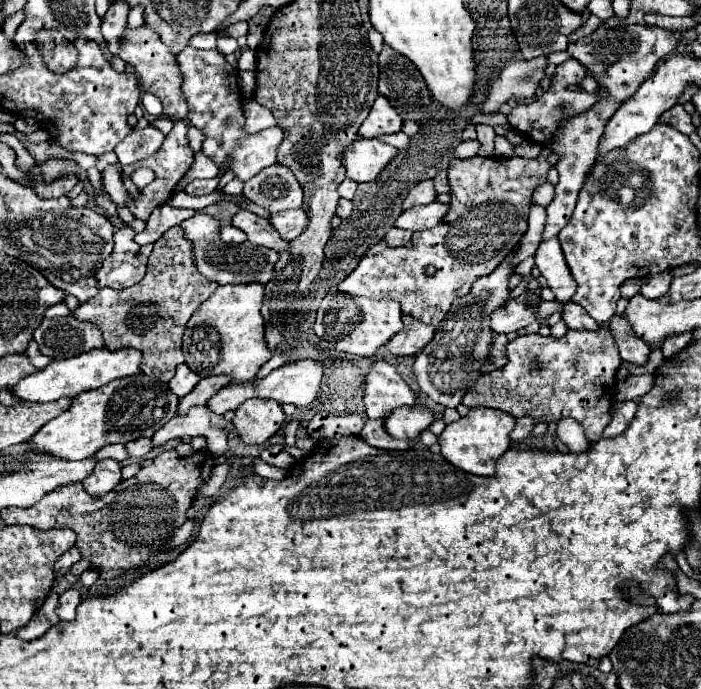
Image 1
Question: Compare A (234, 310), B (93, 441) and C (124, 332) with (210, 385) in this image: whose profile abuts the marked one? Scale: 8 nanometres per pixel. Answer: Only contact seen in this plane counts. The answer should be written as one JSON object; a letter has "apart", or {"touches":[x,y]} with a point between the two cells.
{"A":{"touches":[218,375]},"B":{"touches":[176,406]},"C":"apart"}

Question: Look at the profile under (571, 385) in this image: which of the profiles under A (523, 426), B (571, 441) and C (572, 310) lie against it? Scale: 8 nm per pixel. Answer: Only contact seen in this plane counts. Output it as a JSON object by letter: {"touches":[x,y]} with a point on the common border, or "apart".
{"A":{"touches":[528,415]},"B":{"touches":[578,423]},"C":{"touches":[584,329]}}

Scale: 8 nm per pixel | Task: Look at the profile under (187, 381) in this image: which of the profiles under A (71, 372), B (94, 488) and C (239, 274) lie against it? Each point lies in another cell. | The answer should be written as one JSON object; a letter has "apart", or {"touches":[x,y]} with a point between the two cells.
{"A":"apart","B":"apart","C":"apart"}

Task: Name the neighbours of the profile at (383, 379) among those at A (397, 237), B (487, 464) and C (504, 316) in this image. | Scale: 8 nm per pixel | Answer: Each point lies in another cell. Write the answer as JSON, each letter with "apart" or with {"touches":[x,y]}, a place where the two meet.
{"A":"apart","B":"apart","C":"apart"}

